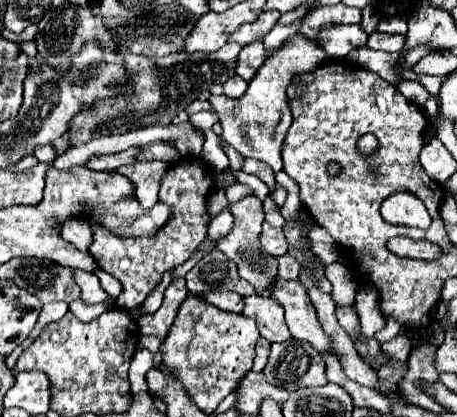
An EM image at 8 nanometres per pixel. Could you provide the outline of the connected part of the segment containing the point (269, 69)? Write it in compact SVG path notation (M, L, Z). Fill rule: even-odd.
M297 35L283 49L275 51L263 63L263 67L257 71L255 79L249 83L251 97L231 99L231 97L225 97L225 95L211 95L209 103L213 105L215 113L219 115L221 125L225 125L225 129L227 129L225 135L223 135L223 141L233 145L243 157L265 161L273 167L275 173L279 173L283 169L281 145L283 145L285 133L291 125L291 113L289 113L289 107L285 105L285 89L292 82L293 75L318 69L326 63L326 59L327 53L323 49L319 49L311 41ZM229 129L241 129L241 133L239 131L229 131Z

